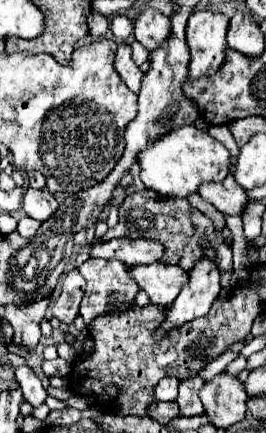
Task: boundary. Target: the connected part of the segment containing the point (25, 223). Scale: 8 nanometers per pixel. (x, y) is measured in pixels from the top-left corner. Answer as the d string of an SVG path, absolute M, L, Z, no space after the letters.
M25 216L25 218L21 218L21 220L19 220L19 226L17 226L17 232L19 232L21 236L25 236L25 238L31 238L31 236L35 236L35 234L37 234L39 226L41 226L39 222L33 222L33 218Z

